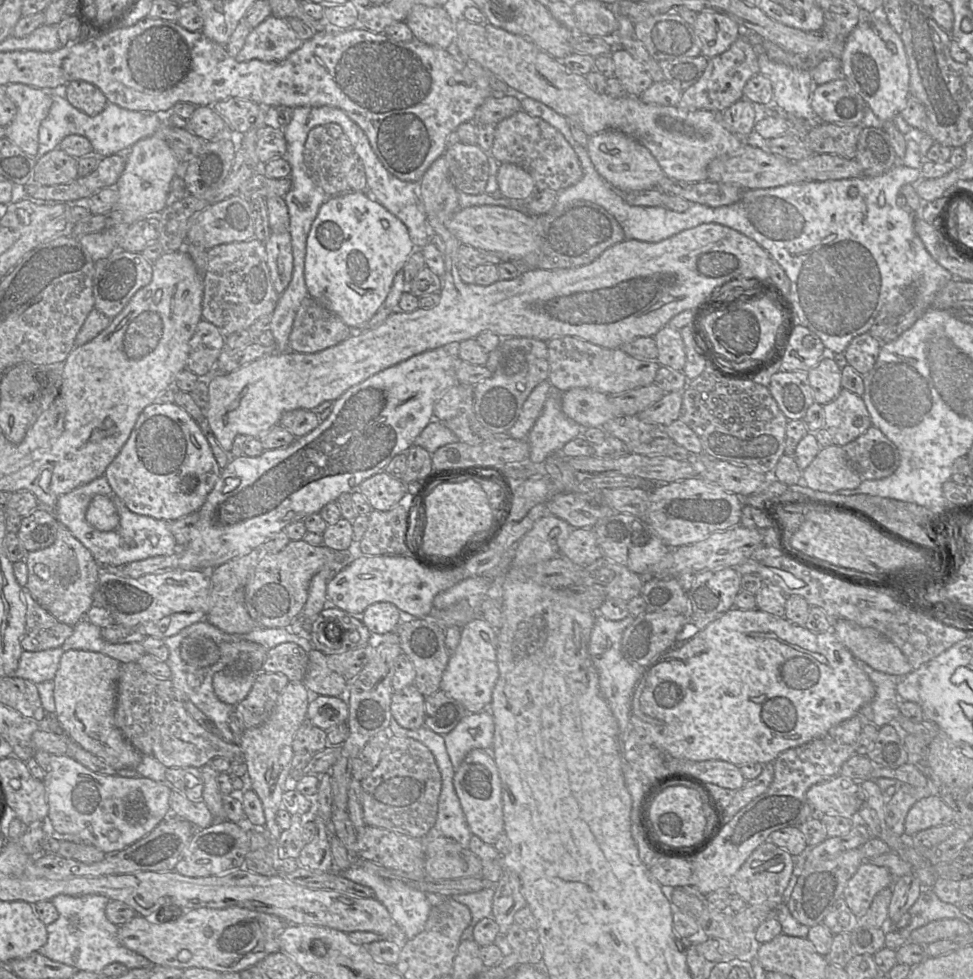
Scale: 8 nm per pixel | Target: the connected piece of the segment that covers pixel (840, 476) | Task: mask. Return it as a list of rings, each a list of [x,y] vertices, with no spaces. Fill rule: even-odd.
[[[841,446],[820,449],[812,462],[802,471],[805,486],[815,491],[837,493],[842,489],[856,489],[862,478],[852,468]]]

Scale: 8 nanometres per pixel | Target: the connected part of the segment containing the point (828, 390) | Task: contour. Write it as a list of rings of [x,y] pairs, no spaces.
[[[822,357],[807,371],[808,380],[813,390],[814,401],[825,405],[835,399],[843,388],[841,385],[841,368],[834,359]]]

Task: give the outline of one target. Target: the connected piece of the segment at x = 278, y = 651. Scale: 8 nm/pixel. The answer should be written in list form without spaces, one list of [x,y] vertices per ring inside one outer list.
[[[286,642],[268,650],[262,671],[284,674],[289,682],[302,682],[308,665],[308,653],[298,644]]]

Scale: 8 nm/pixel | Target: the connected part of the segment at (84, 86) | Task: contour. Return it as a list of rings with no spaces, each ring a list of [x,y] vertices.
[[[72,81],[66,85],[66,99],[89,116],[101,113],[108,100],[95,85],[85,81]]]

